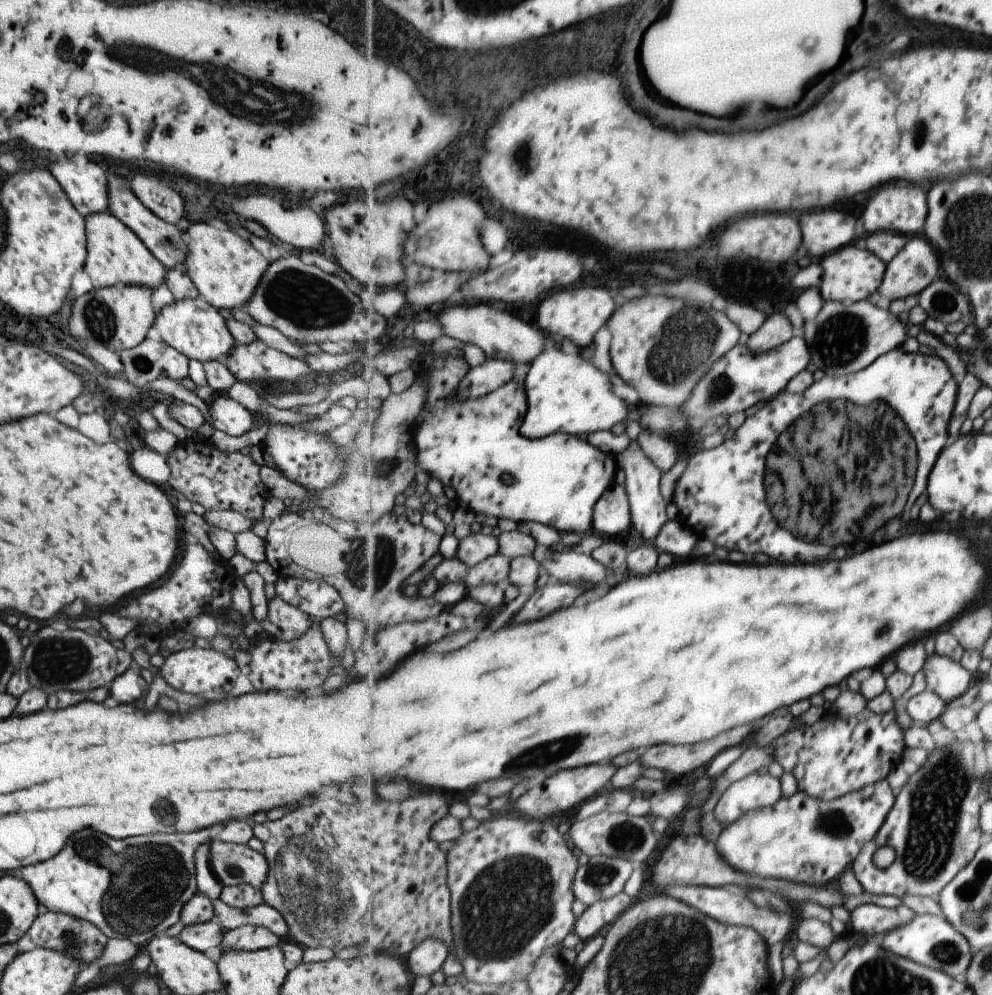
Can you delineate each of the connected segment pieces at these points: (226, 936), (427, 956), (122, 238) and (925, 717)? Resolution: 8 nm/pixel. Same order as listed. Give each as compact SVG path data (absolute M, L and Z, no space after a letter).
M243 925L236 929L223 932L220 942L220 951L233 949L234 951L254 951L275 946L278 936L275 936L265 927L255 925Z
M427 938L407 957L409 970L415 974L415 978L430 977L443 969L449 954L449 948L439 938Z
M110 211L87 214L84 218L86 252L83 272L97 290L111 286L145 286L151 292L166 280L166 268L145 248L127 225L123 226Z
M924 690L904 703L906 711L916 725L926 727L946 711L947 702L937 694Z

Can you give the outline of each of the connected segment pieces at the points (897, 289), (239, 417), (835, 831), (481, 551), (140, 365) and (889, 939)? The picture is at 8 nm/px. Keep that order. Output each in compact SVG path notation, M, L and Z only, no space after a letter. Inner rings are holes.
M921 236L913 237L902 253L888 264L878 293L890 303L920 295L937 280L939 269L936 248Z
M225 394L215 395L208 408L215 431L221 431L229 436L241 436L252 428L251 413Z
M887 780L831 801L814 798L799 791L789 798L783 797L776 806L745 814L745 818L741 818L737 824L724 828L716 841L717 850L735 870L745 870L751 876L755 874L761 878L781 878L789 882L827 886L841 878L854 865L865 844L875 840L881 828L885 826L885 820L895 808L897 793L889 786Z
M471 534L465 540L460 540L456 556L470 568L478 566L491 556L500 553L498 534Z
M146 339L133 348L119 350L119 352L114 353L117 354L117 358L122 364L122 377L129 384L140 389L154 381L155 378L161 378L161 376L177 380L178 382L187 376L188 358L179 354L177 349L171 348L171 346L161 340Z
M919 914L913 918L913 922L901 926L895 932L889 932L885 936L868 938L869 941L879 941L883 950L895 952L899 956L905 956L909 960L915 960L918 964L930 968L937 968L952 978L966 975L974 960L974 951L969 940L944 916L933 914Z

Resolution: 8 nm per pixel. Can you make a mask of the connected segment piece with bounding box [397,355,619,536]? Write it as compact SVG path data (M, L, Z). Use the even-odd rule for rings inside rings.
M462 355L447 356L446 358L441 356L441 358L437 358L437 362L433 362L427 370L424 370L421 366L418 371L412 372L403 380L397 382L397 384L406 384L411 381L416 381L420 377L423 386L425 386L427 392L429 392L429 394L427 394L427 396L429 396L429 398L427 398L427 404L425 404L425 408L423 408L423 412L421 412L417 430L415 431L415 451L417 452L418 468L425 470L427 475L440 481L444 487L451 486L451 488L455 488L458 495L458 504L468 510L473 510L477 515L488 515L495 517L496 520L509 519L515 520L515 522L527 522L527 520L533 520L535 523L551 526L559 532L576 532L587 536L593 530L595 506L597 505L597 502L599 502L599 498L601 498L609 488L615 485L615 475L619 469L617 456L603 452L603 450L591 446L586 439L583 440L583 438L573 434L551 434L551 436L547 436L547 438L539 438L539 440L531 440L531 438L521 436L521 434L519 434L519 426L521 426L524 421L524 416L526 415L526 410L529 405L527 392L525 392L525 384L513 380L513 382L509 382L498 390L487 394L487 396L481 396L481 398L467 398L467 400L463 400L463 398L459 398L457 386L461 384L461 380L465 377L465 374L469 374L469 370L471 370L471 366L469 366L469 362L467 362ZM503 474L511 474L511 476L515 478L515 482L513 482L513 484L505 484L505 482L503 482Z

